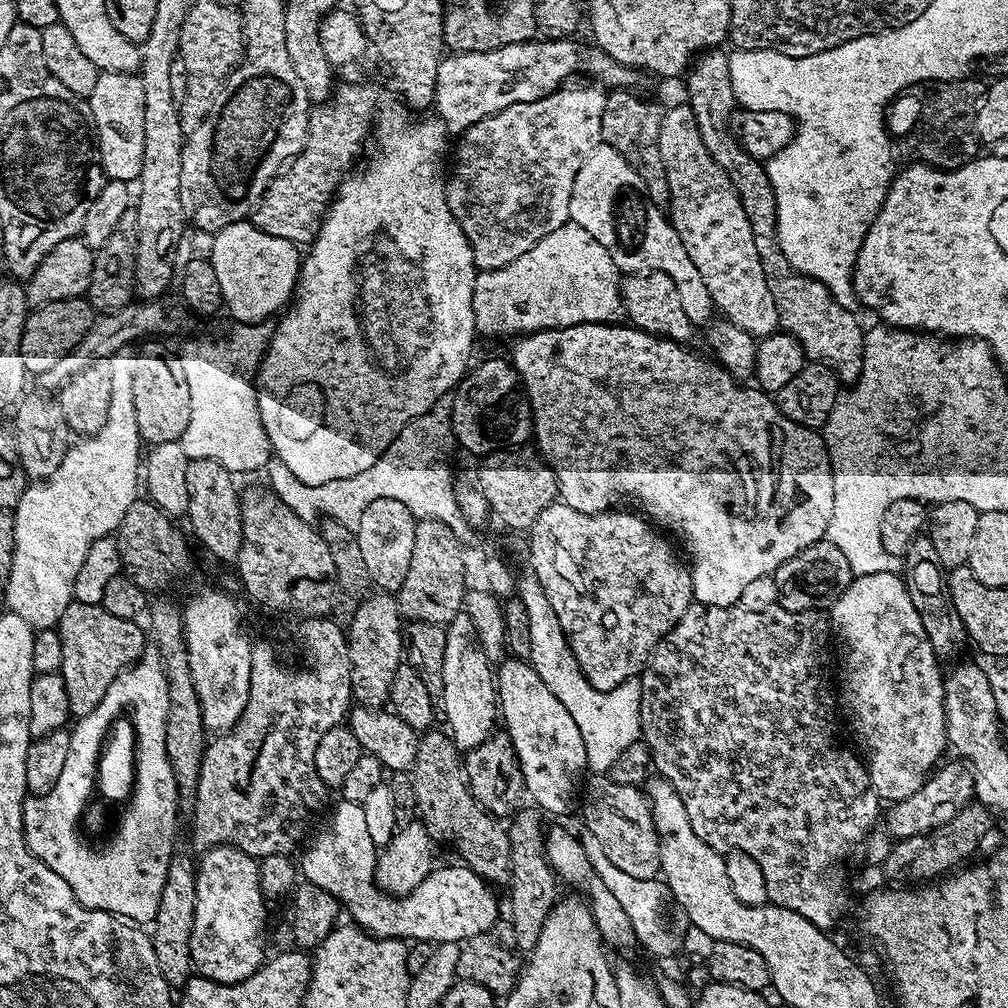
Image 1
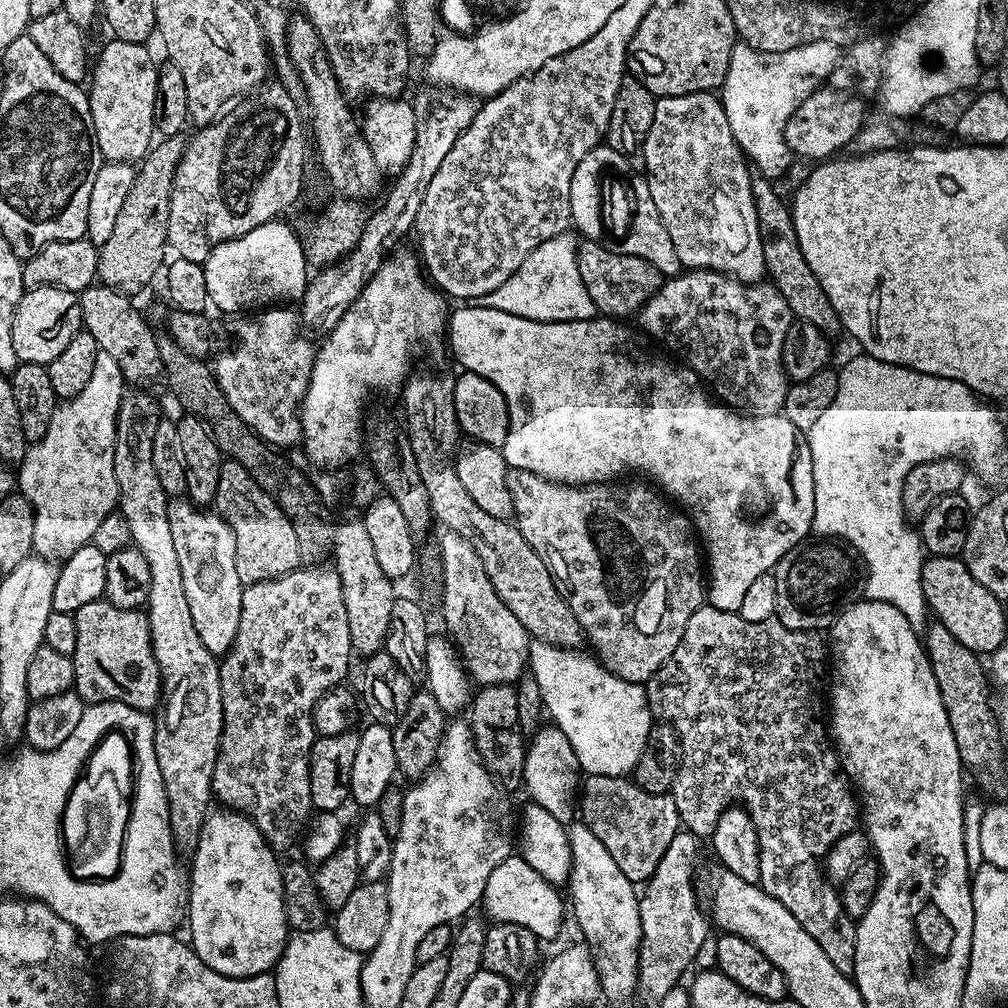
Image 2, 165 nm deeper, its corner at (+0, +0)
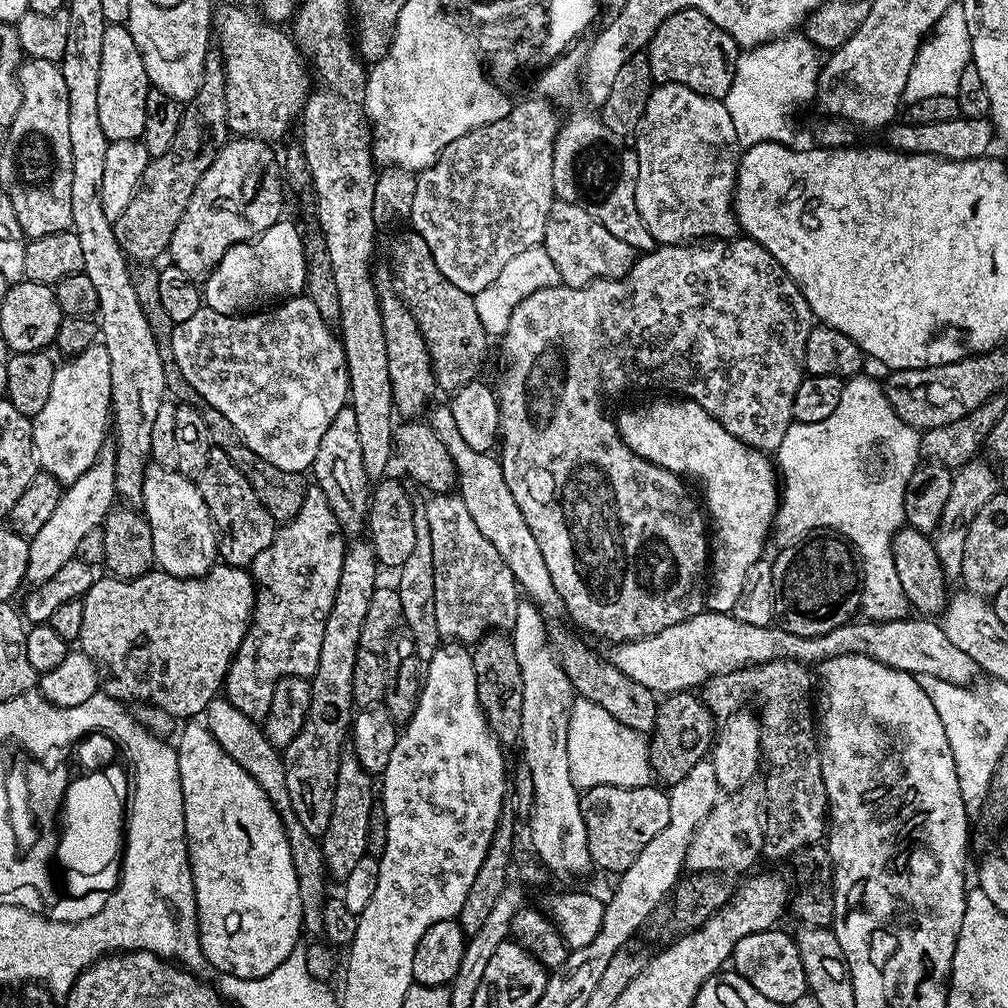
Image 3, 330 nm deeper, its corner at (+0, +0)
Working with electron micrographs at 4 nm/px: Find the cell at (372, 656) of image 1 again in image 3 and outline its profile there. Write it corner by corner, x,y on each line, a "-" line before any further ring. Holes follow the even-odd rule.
345,406
338,410
338,414
334,414
334,422
326,426
326,434
322,434
322,442
318,442
318,454
314,458
310,472
311,475
316,475
315,487
326,494
330,508
334,510
334,518
338,518
340,529
349,537
359,537
365,531
368,522
370,481
366,474
366,466
362,466
358,422
354,418
352,407

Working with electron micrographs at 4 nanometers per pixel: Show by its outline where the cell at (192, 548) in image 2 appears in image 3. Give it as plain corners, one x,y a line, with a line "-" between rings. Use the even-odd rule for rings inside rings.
149,467
144,473
144,498
142,511
154,538
154,558
159,571
169,572
178,578
194,578
204,575
218,563
218,533
212,515
202,498
197,481
170,468

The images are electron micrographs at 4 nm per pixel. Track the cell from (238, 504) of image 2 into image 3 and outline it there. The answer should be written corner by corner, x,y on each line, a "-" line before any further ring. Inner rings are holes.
214,447
210,450
206,470
198,477
198,487
216,525
219,559
231,568
248,568
276,537
278,521
258,502
258,494
254,494
250,482
246,482
238,466
234,466
222,450

